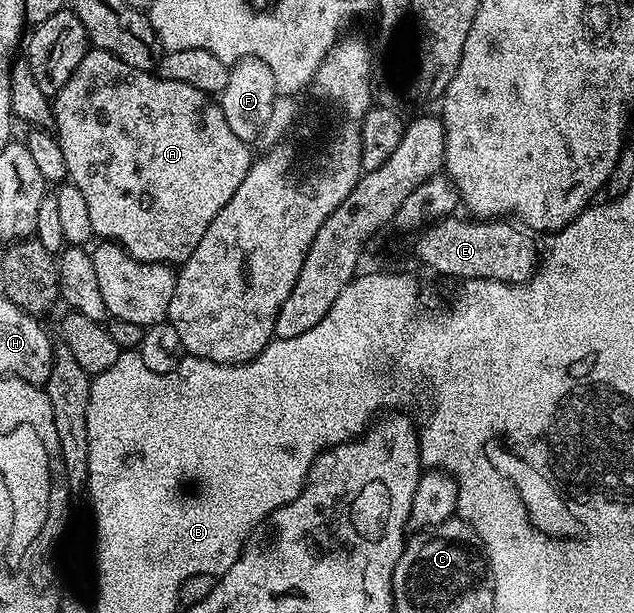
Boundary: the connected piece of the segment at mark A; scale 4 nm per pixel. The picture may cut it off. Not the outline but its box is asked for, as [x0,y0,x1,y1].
[52,47,254,267]

